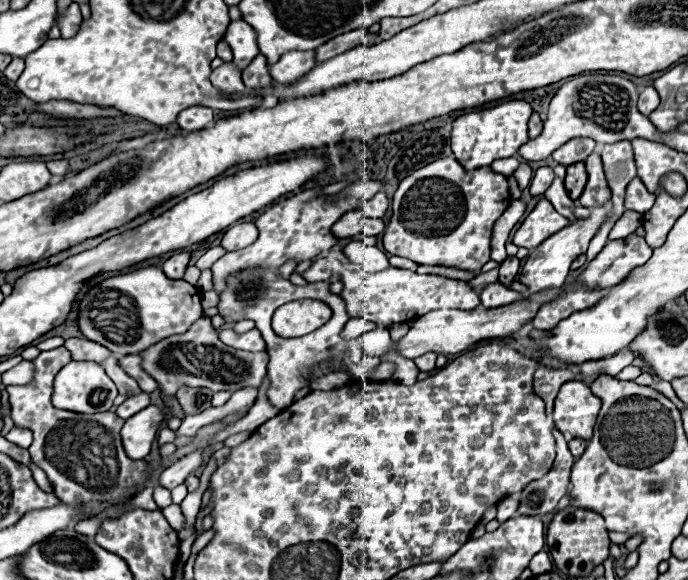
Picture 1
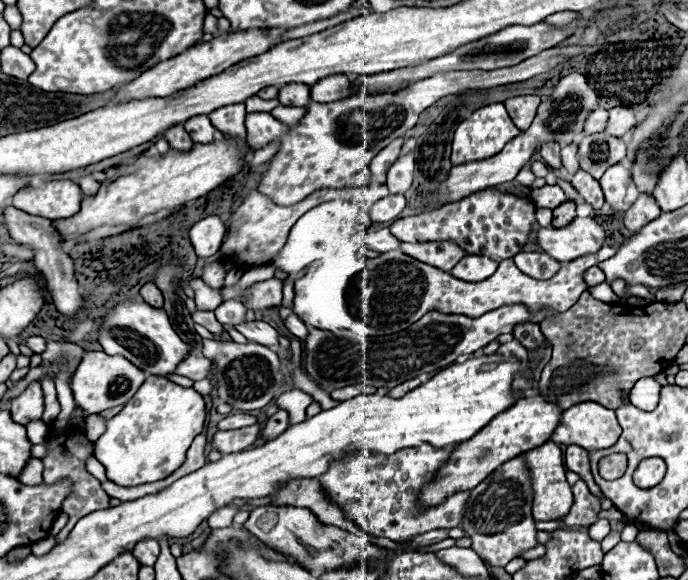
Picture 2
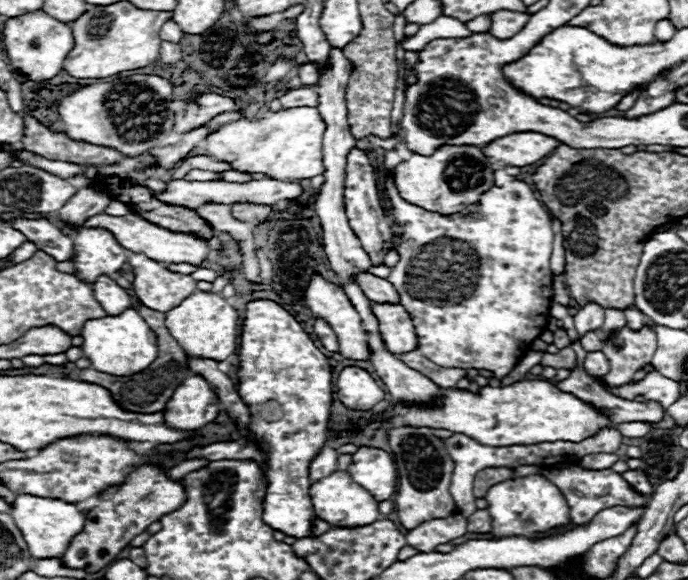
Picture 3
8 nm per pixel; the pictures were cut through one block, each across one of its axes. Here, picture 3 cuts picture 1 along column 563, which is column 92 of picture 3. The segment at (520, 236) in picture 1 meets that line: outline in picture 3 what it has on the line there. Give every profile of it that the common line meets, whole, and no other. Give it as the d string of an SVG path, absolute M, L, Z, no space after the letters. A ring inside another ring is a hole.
M96 214L86 218L86 222L82 224L82 228L102 228L114 234L116 242L128 250L128 252L142 252L146 254L150 260L156 262L164 262L164 264L172 264L172 262L190 262L190 264L202 264L202 260L208 256L208 248L206 248L206 240L196 238L192 234L182 234L182 232L172 232L166 230L162 226L156 226L140 216L128 214L128 216L110 216L110 214Z

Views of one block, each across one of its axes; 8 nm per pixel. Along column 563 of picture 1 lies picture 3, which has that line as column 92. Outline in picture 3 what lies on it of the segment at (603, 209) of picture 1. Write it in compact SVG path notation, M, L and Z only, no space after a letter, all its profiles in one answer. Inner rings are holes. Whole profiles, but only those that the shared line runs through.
M84 228L74 236L74 256L70 260L76 268L74 276L90 286L98 276L118 274L126 260L126 250L106 230Z

